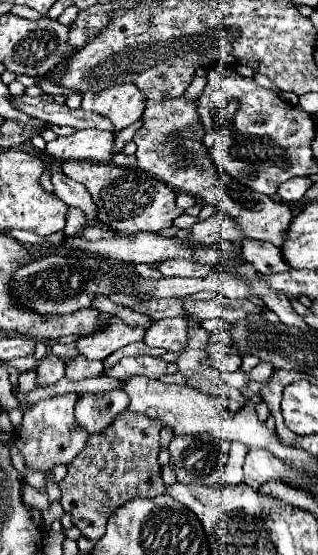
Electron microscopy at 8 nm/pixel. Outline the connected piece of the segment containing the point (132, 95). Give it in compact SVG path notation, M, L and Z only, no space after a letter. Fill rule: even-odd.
M116 84L112 88L104 88L98 94L86 92L82 108L110 118L112 124L122 130L142 116L144 102L144 94L134 84Z

